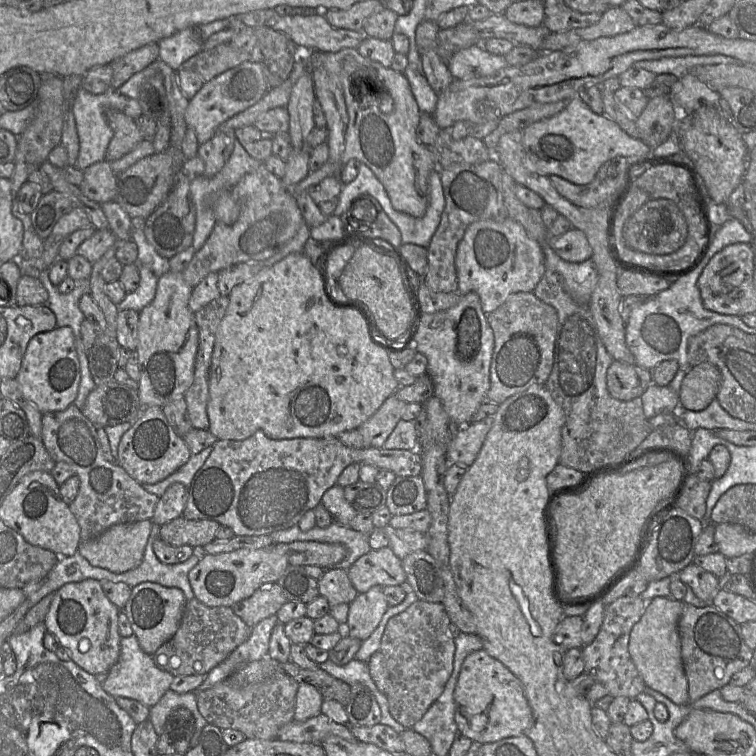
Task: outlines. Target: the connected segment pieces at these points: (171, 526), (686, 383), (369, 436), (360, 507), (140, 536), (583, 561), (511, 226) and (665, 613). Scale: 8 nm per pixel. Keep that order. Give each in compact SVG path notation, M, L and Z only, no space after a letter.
M182 516L160 526L159 539L172 546L204 546L215 539L220 524L215 520L191 520Z
M704 362L692 367L683 378L678 398L690 411L702 411L716 399L721 374L716 366Z
M391 395L379 409L358 430L361 433L365 448L381 448L385 441L402 420L407 403Z
M358 480L344 487L344 498L358 513L373 513L386 506L387 489L376 481Z
M151 520L116 524L95 539L81 541L77 552L94 567L127 572L142 563L151 530Z
M667 456L665 461L651 467L600 476L580 495L559 497L553 504L552 513L557 530L555 555L561 596L570 600L588 598L627 566L657 503L681 480L680 462Z
M481 220L467 226L457 246L455 267L457 292L478 294L482 310L488 314L511 294L533 292L545 272L545 257L540 244L515 220Z
M671 597L653 598L646 603L642 617L631 629L628 643L630 657L646 687L663 694L678 706L690 703L678 631L682 609L683 601Z

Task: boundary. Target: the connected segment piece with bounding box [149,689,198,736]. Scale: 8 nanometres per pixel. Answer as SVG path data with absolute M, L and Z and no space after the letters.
M168 689L161 697L159 702L150 707L149 721L152 723L153 728L158 736L163 733L163 728L166 721L169 720L169 716L174 712L174 707L177 706L177 702L184 702L189 710L194 711L197 707L197 699L195 691L187 693L177 693L171 689Z

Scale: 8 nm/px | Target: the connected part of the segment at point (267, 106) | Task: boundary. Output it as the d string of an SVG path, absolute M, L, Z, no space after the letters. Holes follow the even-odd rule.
M346 48L337 53L303 51L286 81L269 89L253 106L223 122L218 132L234 132L238 128L254 126L262 113L273 108L286 108L294 83L304 72L311 73L315 69L325 70L337 84L339 83L344 95L348 125L345 131L342 165L350 159L366 164L385 188L396 211L415 218L422 217L428 203L428 179L436 168L436 160L431 149L421 144L416 137L420 110L409 81L403 73L363 57L357 49ZM384 92L392 97L394 103L392 112L388 114L381 112L379 108L379 98Z

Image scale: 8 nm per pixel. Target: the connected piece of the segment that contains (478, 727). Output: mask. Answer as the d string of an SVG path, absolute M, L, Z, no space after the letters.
M484 648L470 653L465 658L465 660L461 666L458 680L457 680L457 684L456 684L456 687L454 690L454 700L455 700L454 717L455 717L455 722L457 724L458 732L460 734L466 736L467 738L471 739L475 745L483 745L483 744L493 743L493 742L497 742L497 741L500 741L500 740L503 740L506 738L524 735L526 730L528 730L533 723L532 711L531 711L531 708L528 704L526 696L524 694L522 683L503 663L501 663L499 660L490 656L485 651Z

